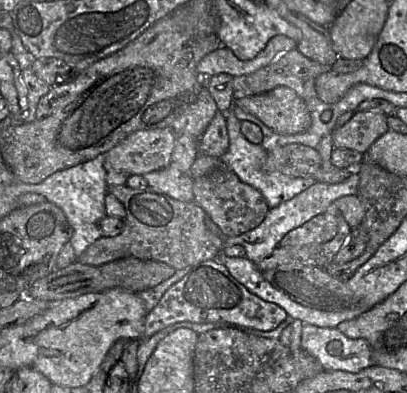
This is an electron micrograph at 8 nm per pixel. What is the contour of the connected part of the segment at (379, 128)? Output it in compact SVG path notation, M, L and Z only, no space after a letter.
M354 112L345 124L333 130L333 146L364 154L388 129L387 115L384 113Z

